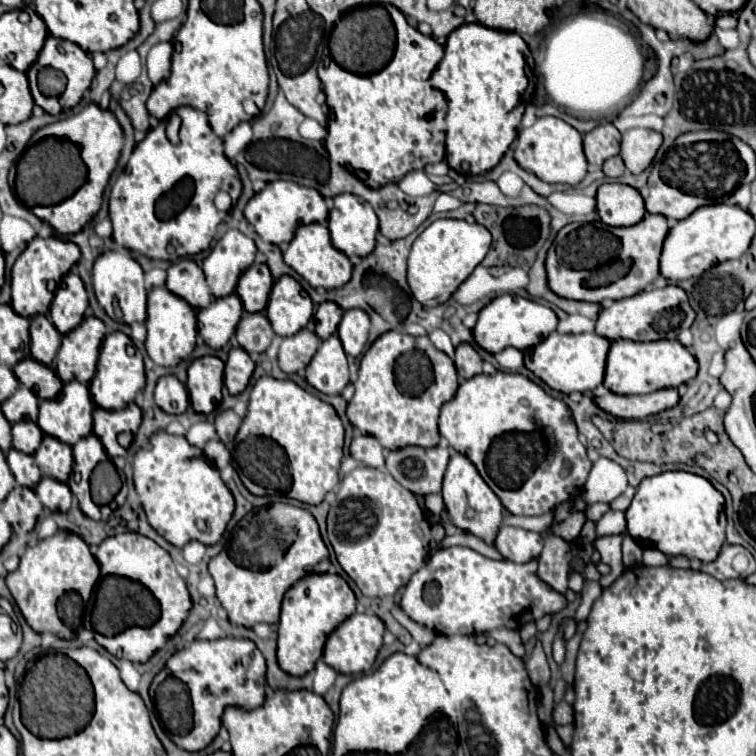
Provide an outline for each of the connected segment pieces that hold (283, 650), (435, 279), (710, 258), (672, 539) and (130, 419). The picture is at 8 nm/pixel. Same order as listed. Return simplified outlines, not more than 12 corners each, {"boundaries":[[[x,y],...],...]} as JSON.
{"boundaries":[[[308,574],[282,600],[277,661],[308,674],[354,614],[336,574]],[[436,220],[412,244],[408,284],[424,306],[446,302],[492,236]],[[728,204],[670,226],[660,274],[696,278],[740,258],[754,218]],[[702,476],[644,478],[628,534],[666,556],[716,560],[724,498]],[[94,410],[94,434],[110,458],[126,456],[120,432],[136,434],[142,412]]]}

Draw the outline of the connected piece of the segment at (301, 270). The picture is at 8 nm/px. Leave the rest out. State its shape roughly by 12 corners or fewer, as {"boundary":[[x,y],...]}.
{"boundary":[[324,224],[296,230],[284,262],[312,288],[348,284],[352,264]]}

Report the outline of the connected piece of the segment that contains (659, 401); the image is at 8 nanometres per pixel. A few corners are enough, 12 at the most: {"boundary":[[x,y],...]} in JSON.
{"boundary":[[676,388],[594,398],[604,412],[640,420],[678,404]]}

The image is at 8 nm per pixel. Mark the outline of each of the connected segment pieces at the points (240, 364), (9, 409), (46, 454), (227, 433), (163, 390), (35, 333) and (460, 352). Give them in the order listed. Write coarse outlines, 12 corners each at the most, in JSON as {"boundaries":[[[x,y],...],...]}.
{"boundaries":[[[242,348],[230,352],[224,384],[232,396],[244,392],[254,362]],[[18,388],[2,404],[10,424],[36,420],[38,398],[28,388]],[[44,436],[36,460],[44,474],[66,482],[72,448]],[[234,410],[216,416],[218,438],[234,446],[242,418]],[[162,376],[154,392],[168,414],[190,406],[186,386],[176,376]],[[46,316],[30,320],[30,354],[52,366],[60,334]],[[460,344],[454,358],[458,376],[482,374],[482,358],[470,344]]]}

